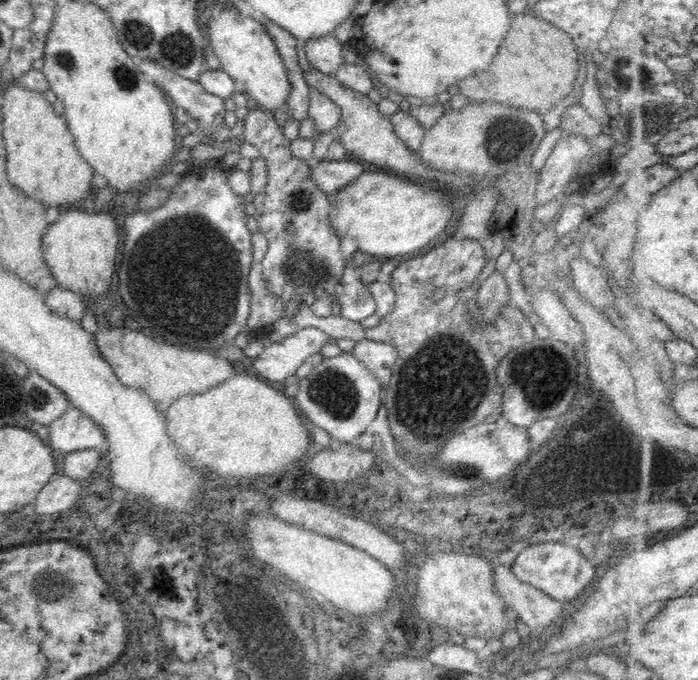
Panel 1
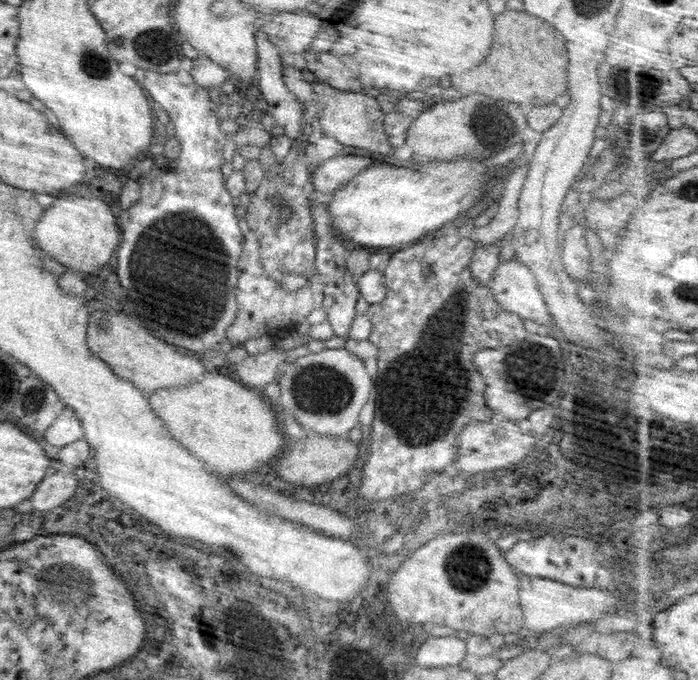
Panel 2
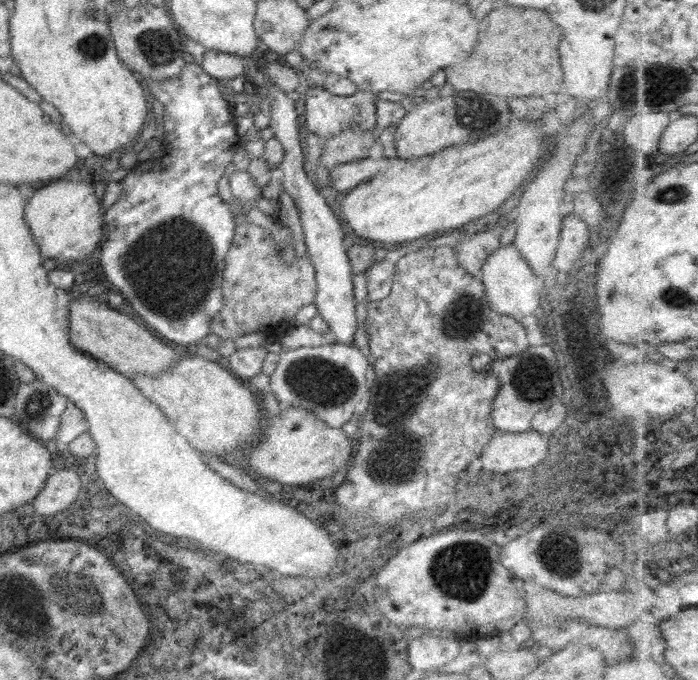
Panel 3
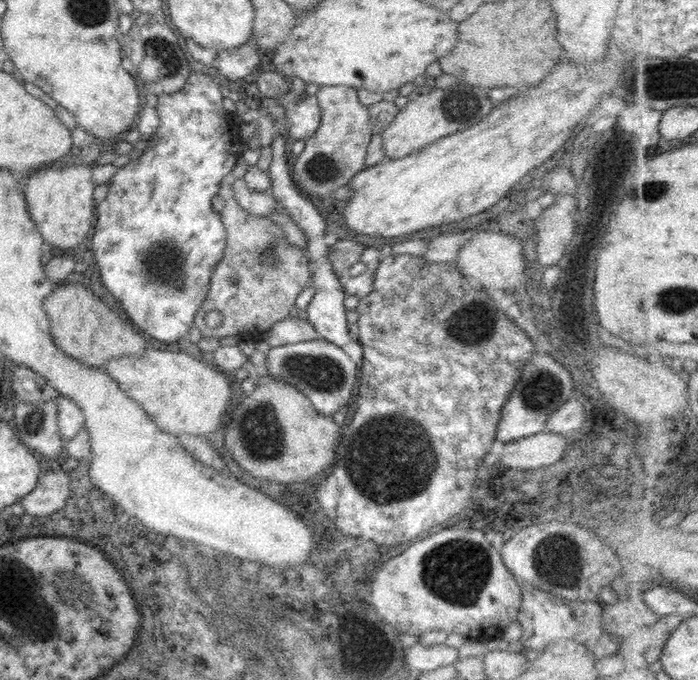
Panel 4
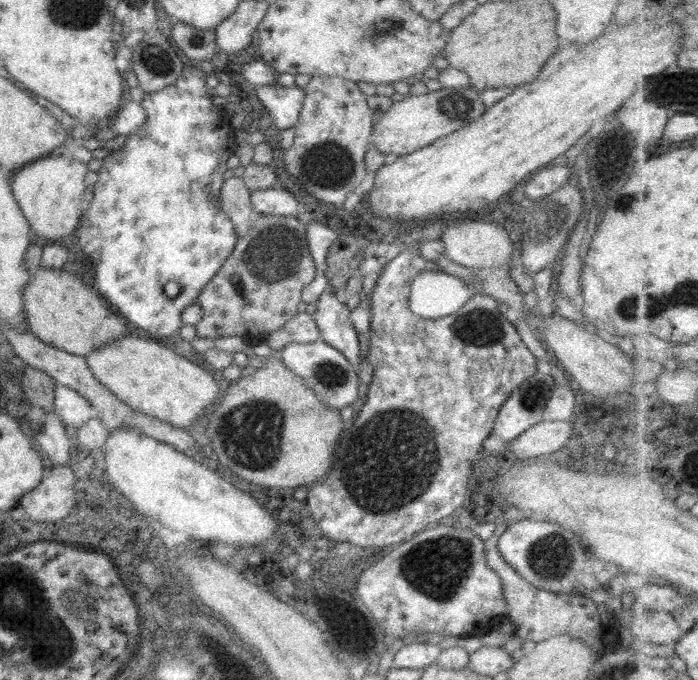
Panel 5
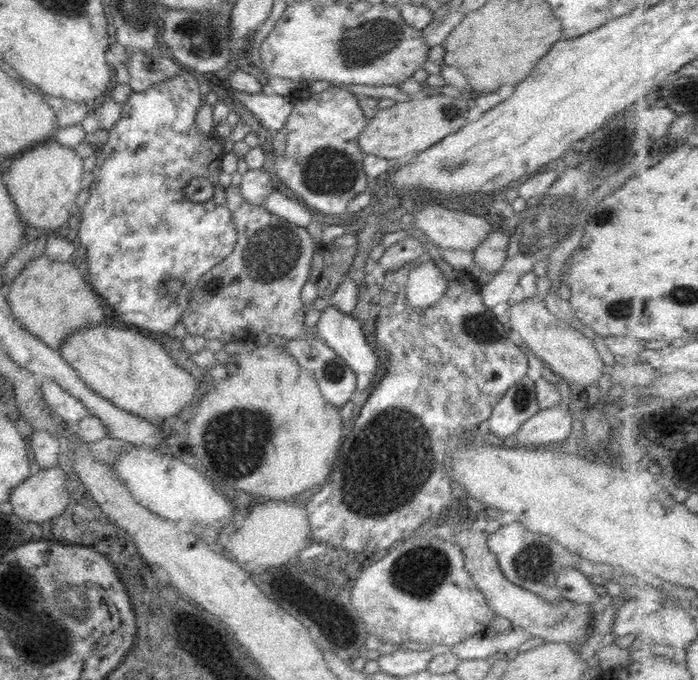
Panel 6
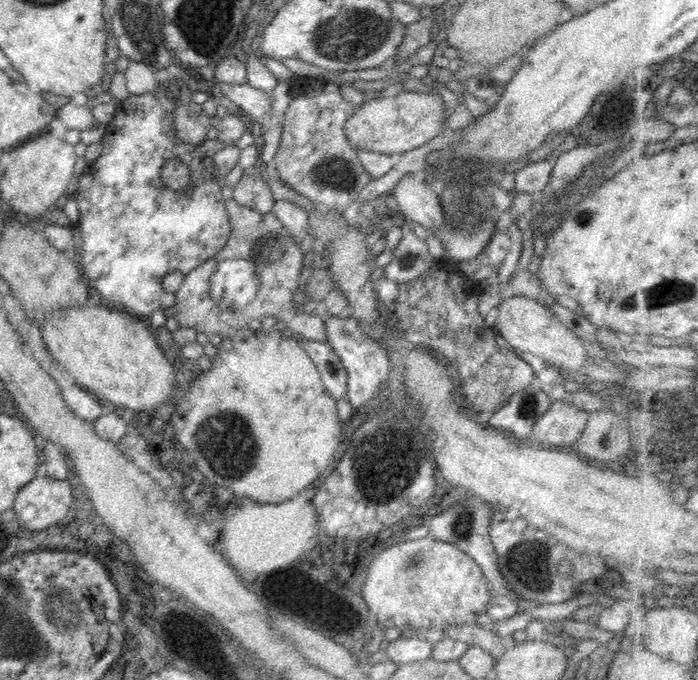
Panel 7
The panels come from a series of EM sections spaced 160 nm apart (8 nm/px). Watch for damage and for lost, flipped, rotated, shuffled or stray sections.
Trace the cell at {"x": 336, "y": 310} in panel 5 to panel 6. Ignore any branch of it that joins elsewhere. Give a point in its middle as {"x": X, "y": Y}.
{"x": 343, "y": 334}

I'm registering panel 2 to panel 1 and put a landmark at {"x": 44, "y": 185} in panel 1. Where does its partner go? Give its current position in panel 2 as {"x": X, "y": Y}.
{"x": 46, "y": 185}

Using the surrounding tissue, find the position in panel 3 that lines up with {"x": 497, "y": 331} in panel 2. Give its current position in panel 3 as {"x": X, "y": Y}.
{"x": 500, "y": 337}

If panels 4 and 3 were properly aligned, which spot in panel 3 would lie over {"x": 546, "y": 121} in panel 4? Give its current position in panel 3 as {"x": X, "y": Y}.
{"x": 548, "y": 126}

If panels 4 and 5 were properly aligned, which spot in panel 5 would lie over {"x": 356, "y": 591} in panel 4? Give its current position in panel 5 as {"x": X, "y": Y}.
{"x": 348, "y": 587}

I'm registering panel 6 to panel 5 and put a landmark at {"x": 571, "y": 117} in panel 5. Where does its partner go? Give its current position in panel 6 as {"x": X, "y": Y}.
{"x": 571, "y": 124}

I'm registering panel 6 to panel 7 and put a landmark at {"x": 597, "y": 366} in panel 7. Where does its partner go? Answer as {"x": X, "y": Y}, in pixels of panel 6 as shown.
{"x": 586, "y": 365}

